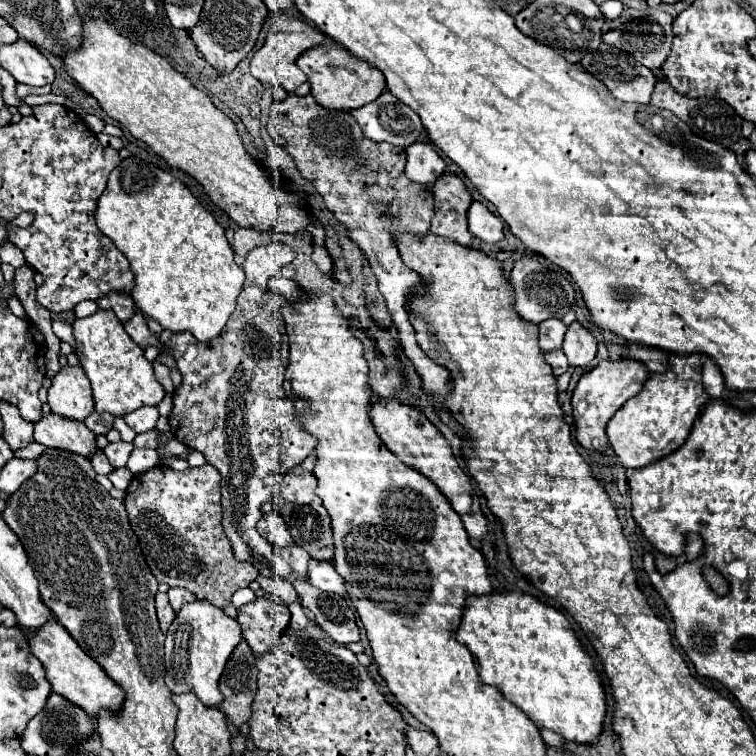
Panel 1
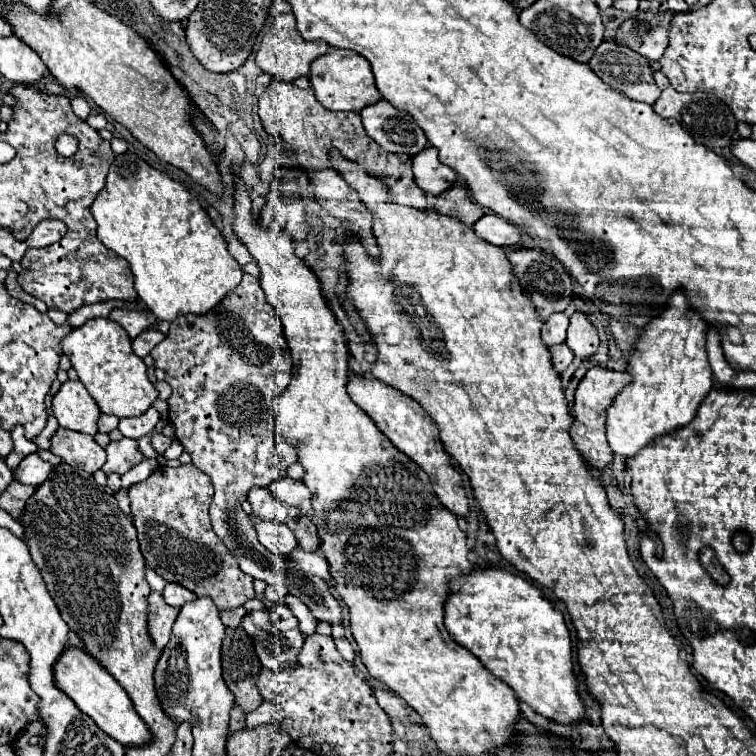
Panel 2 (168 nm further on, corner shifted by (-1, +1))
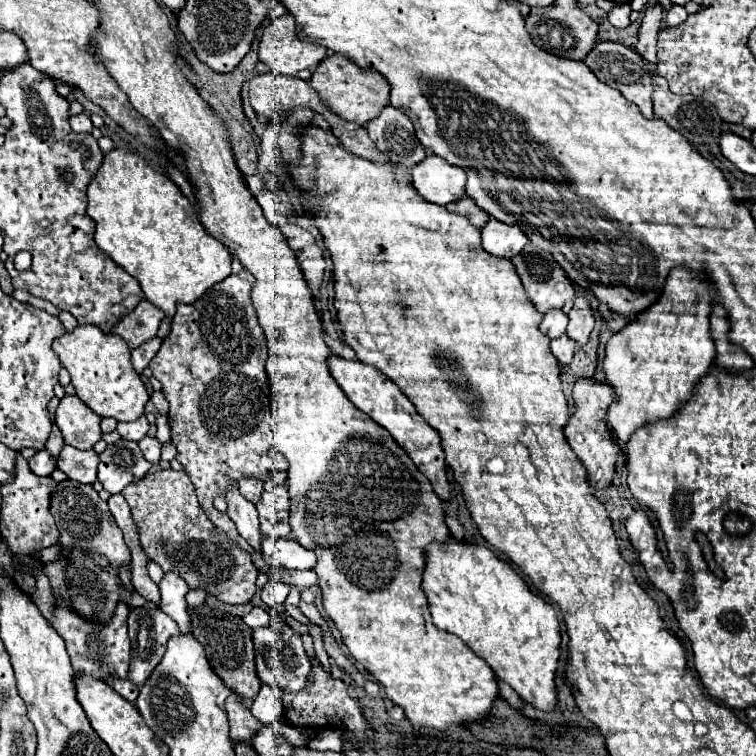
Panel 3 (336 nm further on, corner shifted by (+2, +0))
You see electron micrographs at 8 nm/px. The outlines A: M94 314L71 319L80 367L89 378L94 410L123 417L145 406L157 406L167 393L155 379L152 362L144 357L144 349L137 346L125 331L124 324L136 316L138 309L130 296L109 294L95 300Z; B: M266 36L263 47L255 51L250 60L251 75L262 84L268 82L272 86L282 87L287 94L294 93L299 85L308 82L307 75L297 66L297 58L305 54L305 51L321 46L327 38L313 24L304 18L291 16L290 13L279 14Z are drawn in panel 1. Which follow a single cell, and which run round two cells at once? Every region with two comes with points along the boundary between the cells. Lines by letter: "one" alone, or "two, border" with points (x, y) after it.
A: two, border (97, 308), (110, 309), (123, 324)
B: one

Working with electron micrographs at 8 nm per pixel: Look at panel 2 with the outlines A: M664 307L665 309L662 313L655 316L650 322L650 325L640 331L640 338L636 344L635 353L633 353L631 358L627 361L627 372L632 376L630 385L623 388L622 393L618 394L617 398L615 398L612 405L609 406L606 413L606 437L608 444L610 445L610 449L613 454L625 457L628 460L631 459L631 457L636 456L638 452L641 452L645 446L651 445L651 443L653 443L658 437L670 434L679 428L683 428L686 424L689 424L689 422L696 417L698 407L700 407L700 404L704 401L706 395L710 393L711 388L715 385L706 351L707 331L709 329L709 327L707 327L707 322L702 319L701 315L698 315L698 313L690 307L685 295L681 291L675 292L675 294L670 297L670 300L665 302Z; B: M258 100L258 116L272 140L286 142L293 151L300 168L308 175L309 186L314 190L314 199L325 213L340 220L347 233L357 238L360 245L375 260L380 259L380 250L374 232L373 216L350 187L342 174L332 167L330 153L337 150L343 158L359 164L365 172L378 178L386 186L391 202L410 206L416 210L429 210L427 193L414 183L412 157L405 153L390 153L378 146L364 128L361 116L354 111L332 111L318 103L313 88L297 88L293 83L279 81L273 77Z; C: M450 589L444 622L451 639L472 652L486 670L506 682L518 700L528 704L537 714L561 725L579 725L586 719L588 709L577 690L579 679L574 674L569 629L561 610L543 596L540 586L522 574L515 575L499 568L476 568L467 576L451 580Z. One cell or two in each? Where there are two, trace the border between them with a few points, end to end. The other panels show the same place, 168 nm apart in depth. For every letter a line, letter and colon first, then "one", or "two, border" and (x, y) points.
A: one
B: one
C: one

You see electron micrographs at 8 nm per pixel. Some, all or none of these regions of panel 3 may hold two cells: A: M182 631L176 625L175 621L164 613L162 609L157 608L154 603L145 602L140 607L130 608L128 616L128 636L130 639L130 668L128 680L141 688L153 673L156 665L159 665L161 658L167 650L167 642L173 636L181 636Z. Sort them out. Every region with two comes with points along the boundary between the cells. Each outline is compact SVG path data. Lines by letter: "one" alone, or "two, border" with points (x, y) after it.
A: one

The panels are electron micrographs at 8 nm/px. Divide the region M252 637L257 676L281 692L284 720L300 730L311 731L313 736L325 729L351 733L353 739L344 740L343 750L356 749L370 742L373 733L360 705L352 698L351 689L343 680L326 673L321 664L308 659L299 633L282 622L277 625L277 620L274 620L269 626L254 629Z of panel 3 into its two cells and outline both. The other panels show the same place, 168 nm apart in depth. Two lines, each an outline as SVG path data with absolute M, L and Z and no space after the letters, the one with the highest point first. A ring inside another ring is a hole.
M274 620L269 626L254 629L252 637L259 679L279 690L279 692L302 691L305 688L305 684L307 684L313 661L308 659L299 633L295 633L289 625L282 622L277 625L277 620Z
M317 662L313 663L312 670L307 678L307 684L305 684L305 688L303 688L302 691L281 692L284 706L284 720L300 730L306 729L307 731L311 731L313 736L317 735L317 733L323 733L325 729L338 729L342 733L351 733L353 735L353 739L344 740L342 749L352 750L359 748L362 744L370 742L373 735L370 731L370 725L367 722L367 718L364 716L364 712L361 710L360 705L357 704L357 700L352 698L349 686L343 683L343 680L334 679L332 675L326 673L323 668L324 667L322 667L321 664Z

